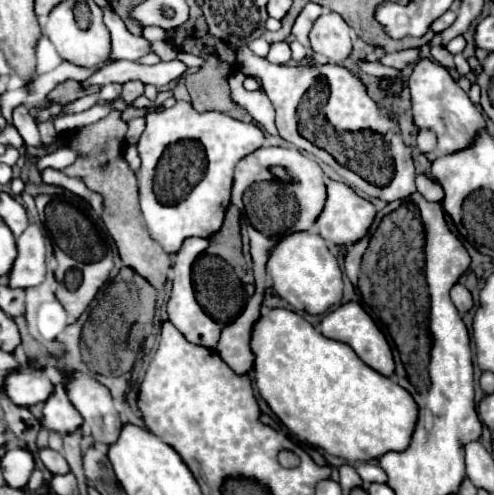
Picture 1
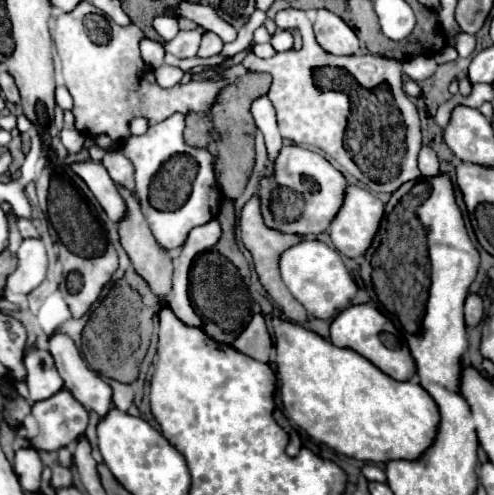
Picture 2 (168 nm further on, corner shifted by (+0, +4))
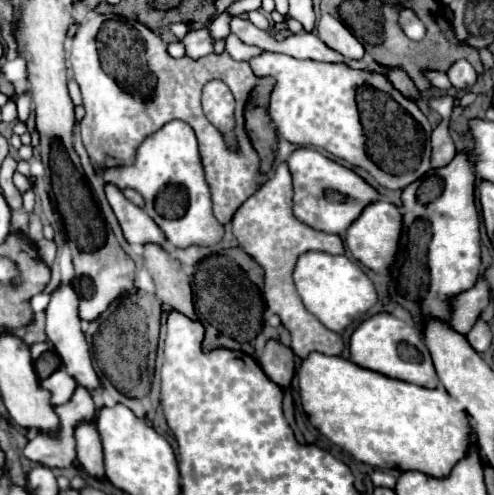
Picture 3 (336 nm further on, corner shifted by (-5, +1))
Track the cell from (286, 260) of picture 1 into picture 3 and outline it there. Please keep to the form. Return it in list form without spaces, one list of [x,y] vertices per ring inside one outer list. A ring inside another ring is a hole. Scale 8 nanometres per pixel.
[[[308,251],[300,255],[294,271],[296,289],[306,309],[330,331],[344,333],[352,323],[362,321],[370,307],[378,301],[378,293],[368,275],[346,255],[330,255],[322,251]]]

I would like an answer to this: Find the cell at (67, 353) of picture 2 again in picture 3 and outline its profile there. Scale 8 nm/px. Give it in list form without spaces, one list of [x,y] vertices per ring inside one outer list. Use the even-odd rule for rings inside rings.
[[[58,285],[52,293],[50,293],[50,305],[46,309],[46,335],[48,341],[56,347],[58,355],[62,357],[68,373],[76,379],[78,385],[88,387],[90,391],[94,391],[100,381],[96,377],[96,371],[92,367],[92,359],[90,359],[90,349],[88,349],[88,341],[80,329],[80,317],[78,317],[78,295],[74,291],[72,285]]]

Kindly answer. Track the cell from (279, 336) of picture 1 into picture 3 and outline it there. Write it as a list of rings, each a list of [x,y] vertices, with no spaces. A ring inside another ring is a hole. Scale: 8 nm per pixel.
[[[312,353],[302,361],[298,379],[310,423],[334,445],[372,467],[420,471],[442,479],[478,443],[468,411],[442,385],[426,389],[324,353]]]

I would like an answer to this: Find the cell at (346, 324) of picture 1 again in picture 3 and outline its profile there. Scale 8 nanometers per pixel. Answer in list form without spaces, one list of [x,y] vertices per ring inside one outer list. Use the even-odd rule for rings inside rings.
[[[378,313],[366,319],[364,323],[360,323],[360,327],[350,337],[350,355],[352,355],[352,363],[356,363],[362,369],[370,369],[386,377],[408,381],[408,383],[428,387],[428,389],[434,389],[440,385],[440,379],[430,359],[430,351],[420,339],[418,329],[408,321],[396,319],[394,315]],[[400,347],[408,349],[408,351],[402,349],[402,357],[400,357]]]

